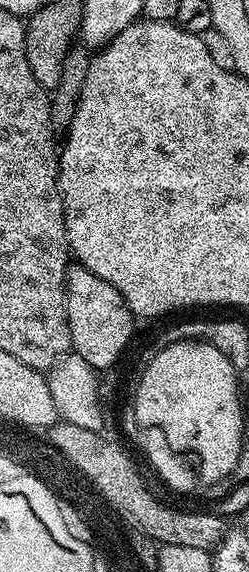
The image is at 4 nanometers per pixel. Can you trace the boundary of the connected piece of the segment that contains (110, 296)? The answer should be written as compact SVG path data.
M75 262L67 269L67 321L74 355L80 356L91 368L96 364L118 365L119 355L127 348L135 332L136 317L131 315L129 306L105 278L97 278L93 270Z

